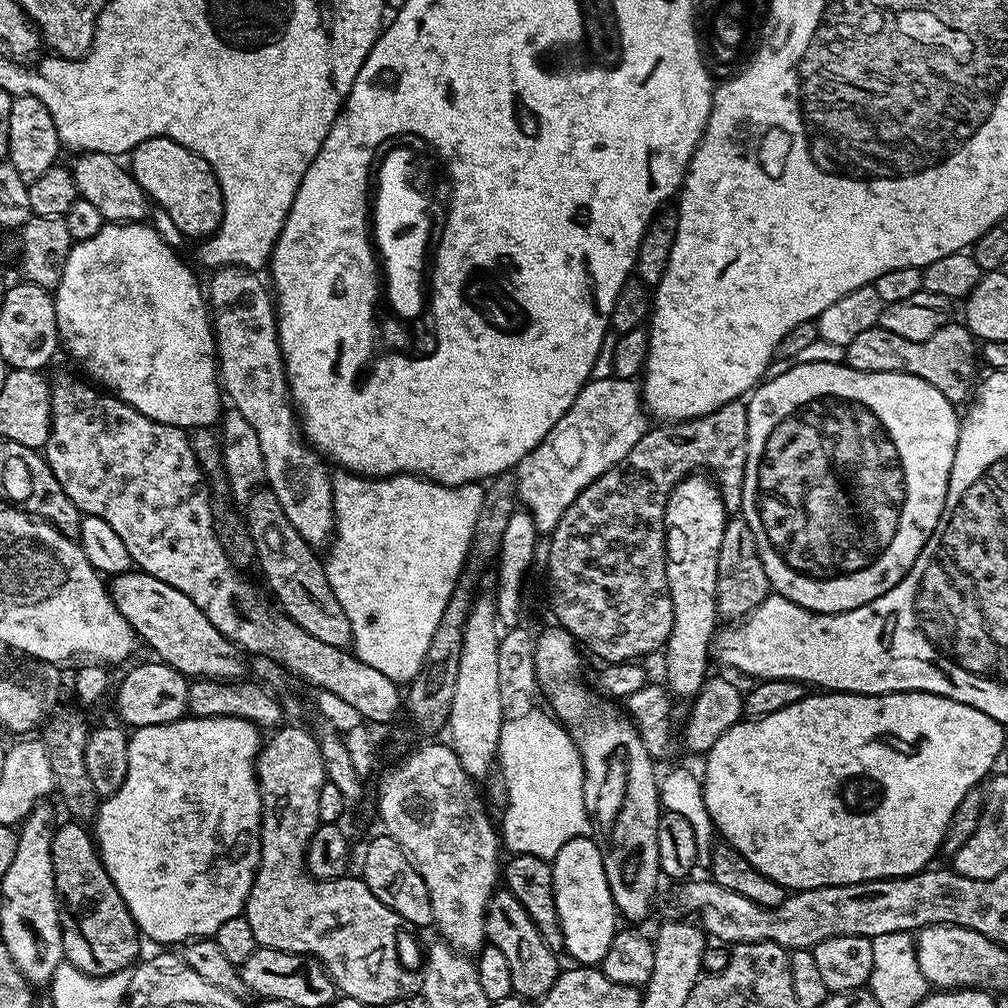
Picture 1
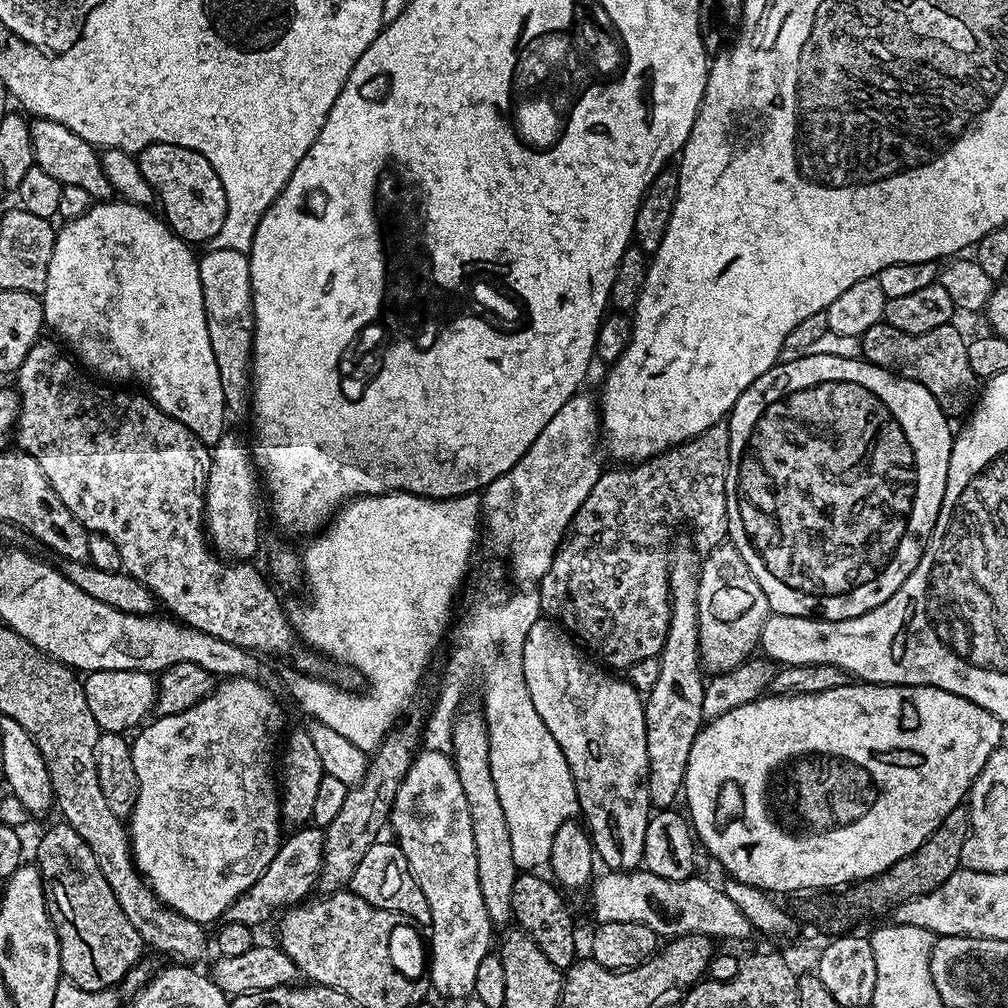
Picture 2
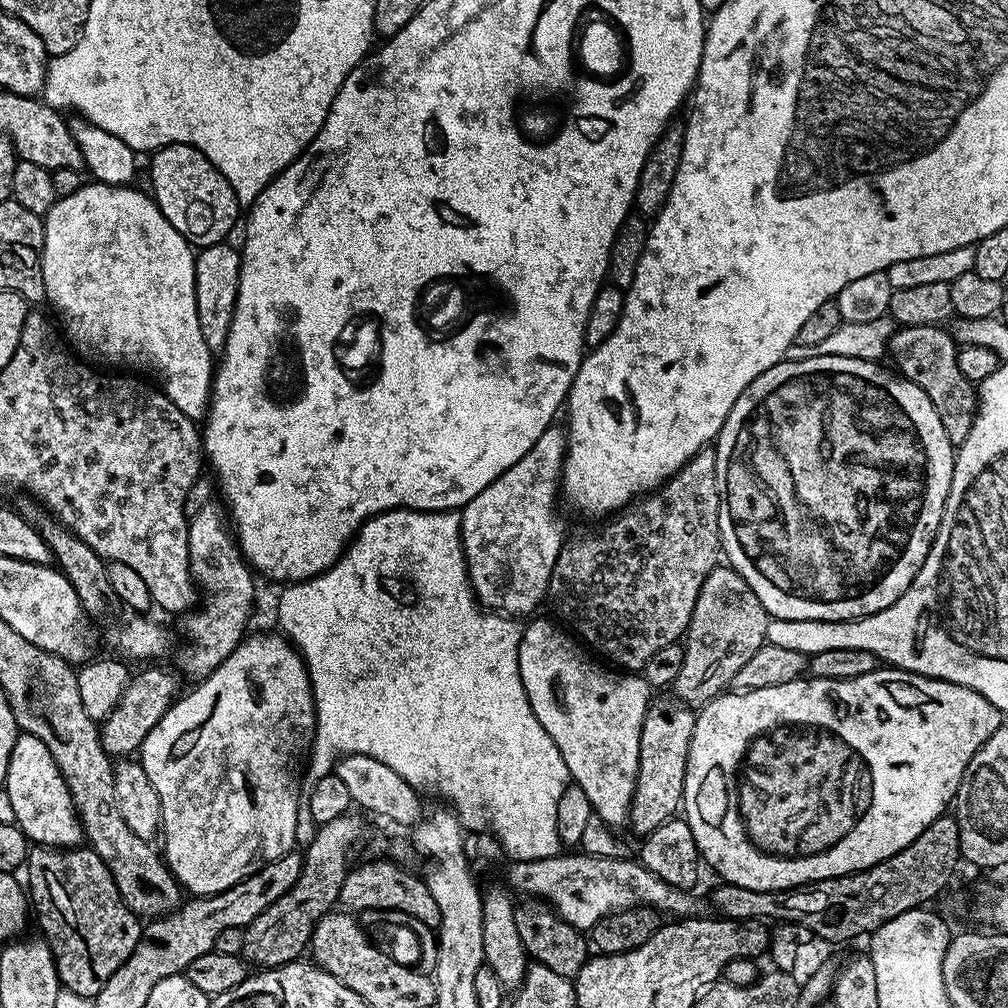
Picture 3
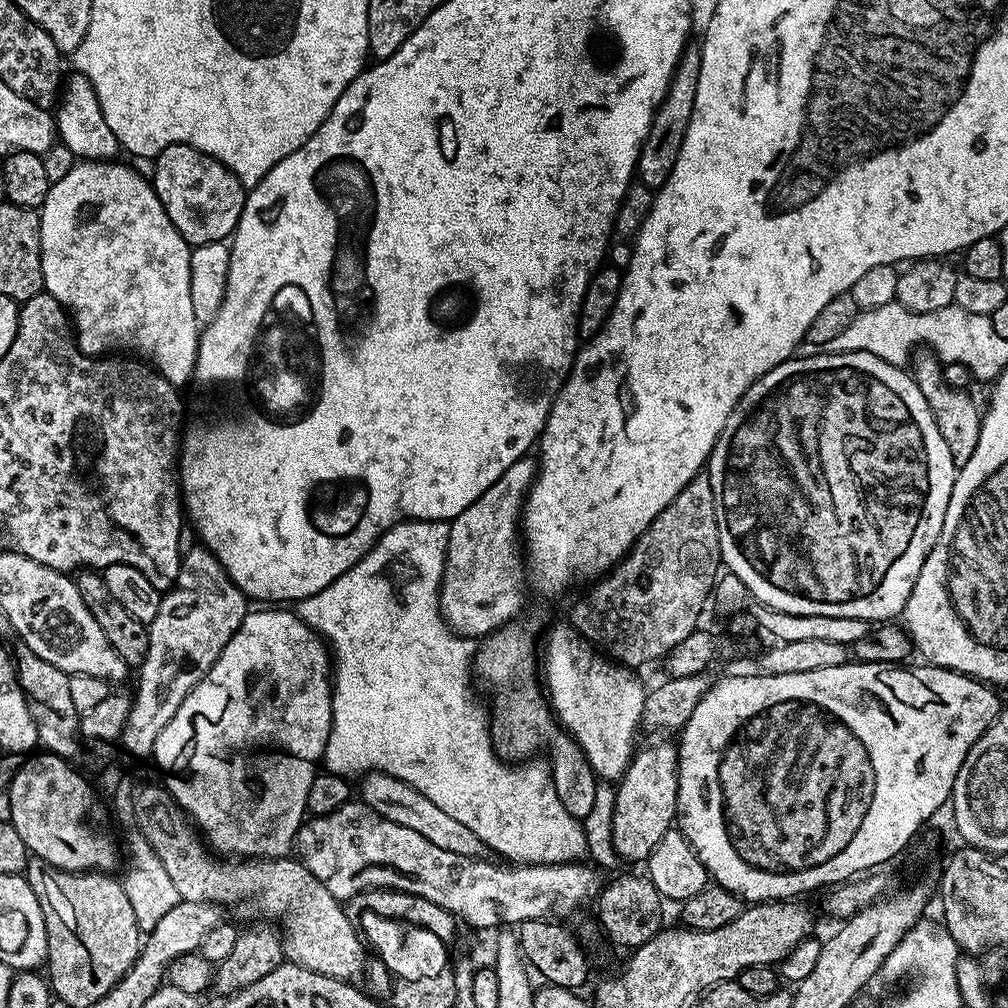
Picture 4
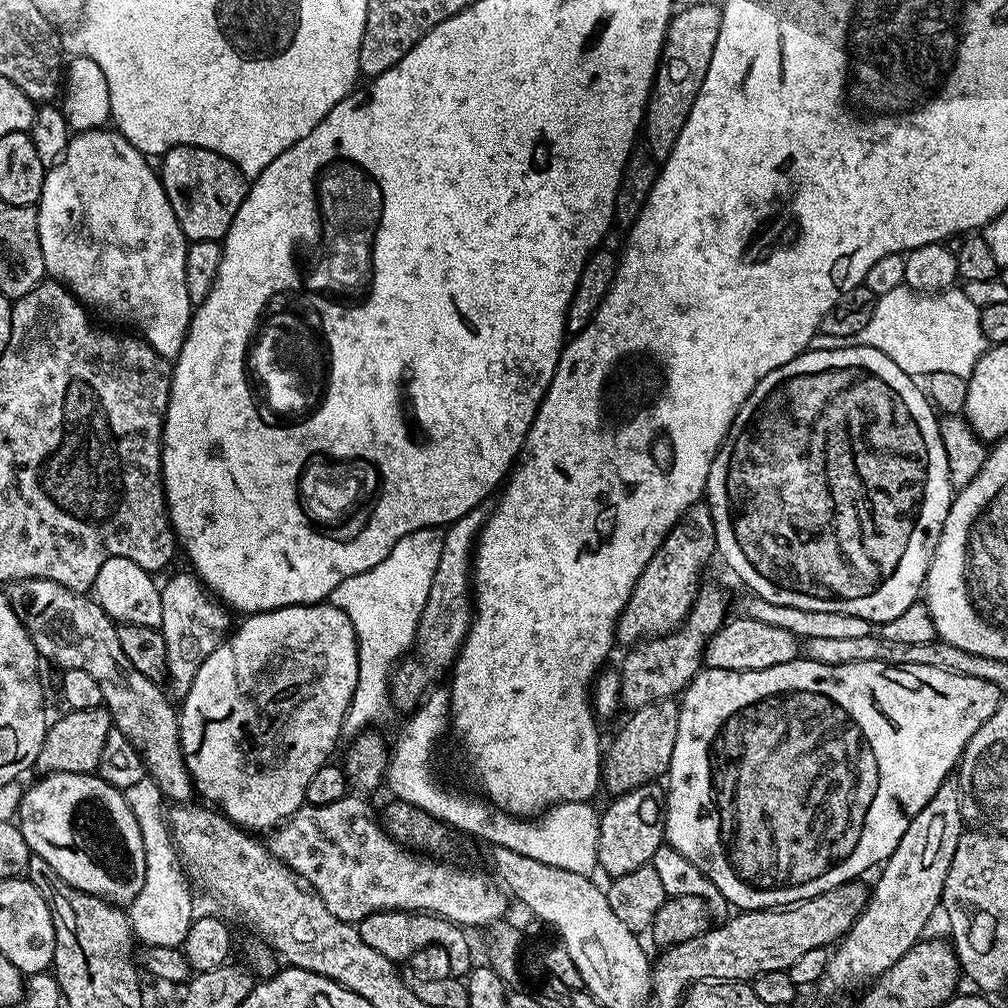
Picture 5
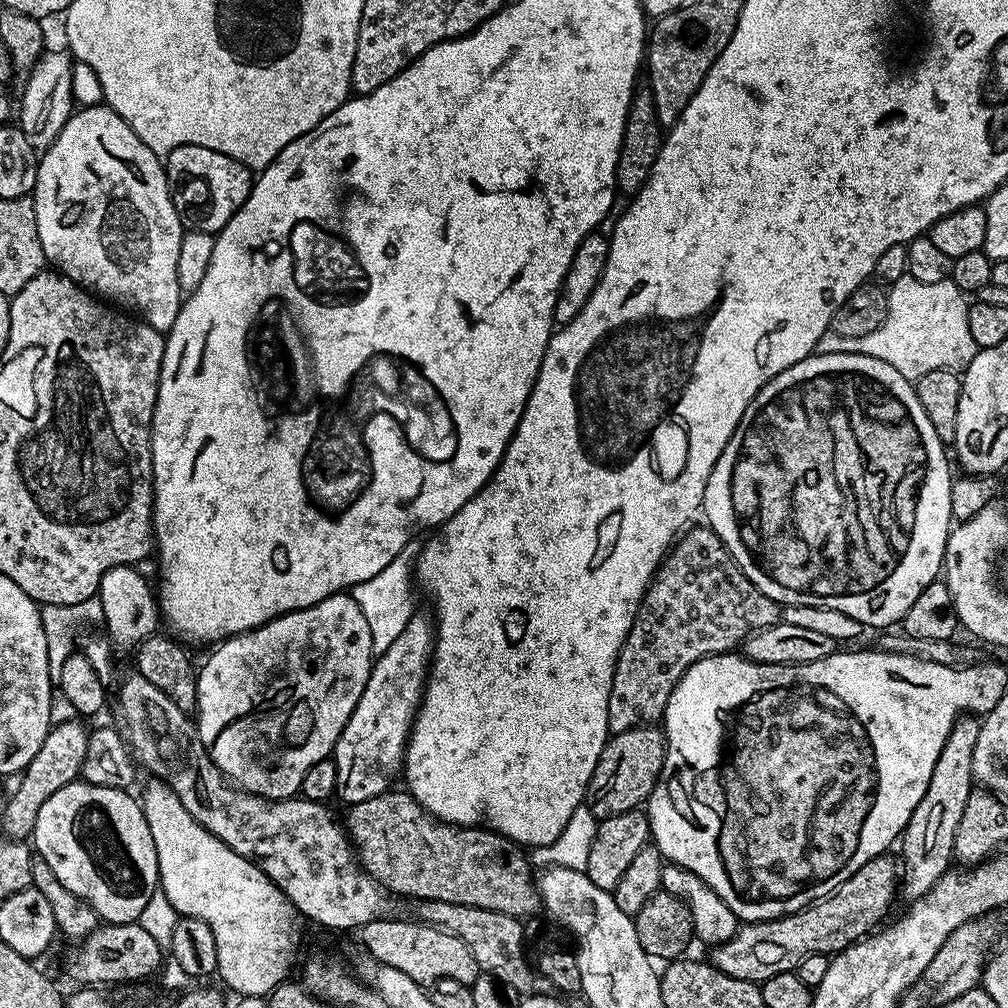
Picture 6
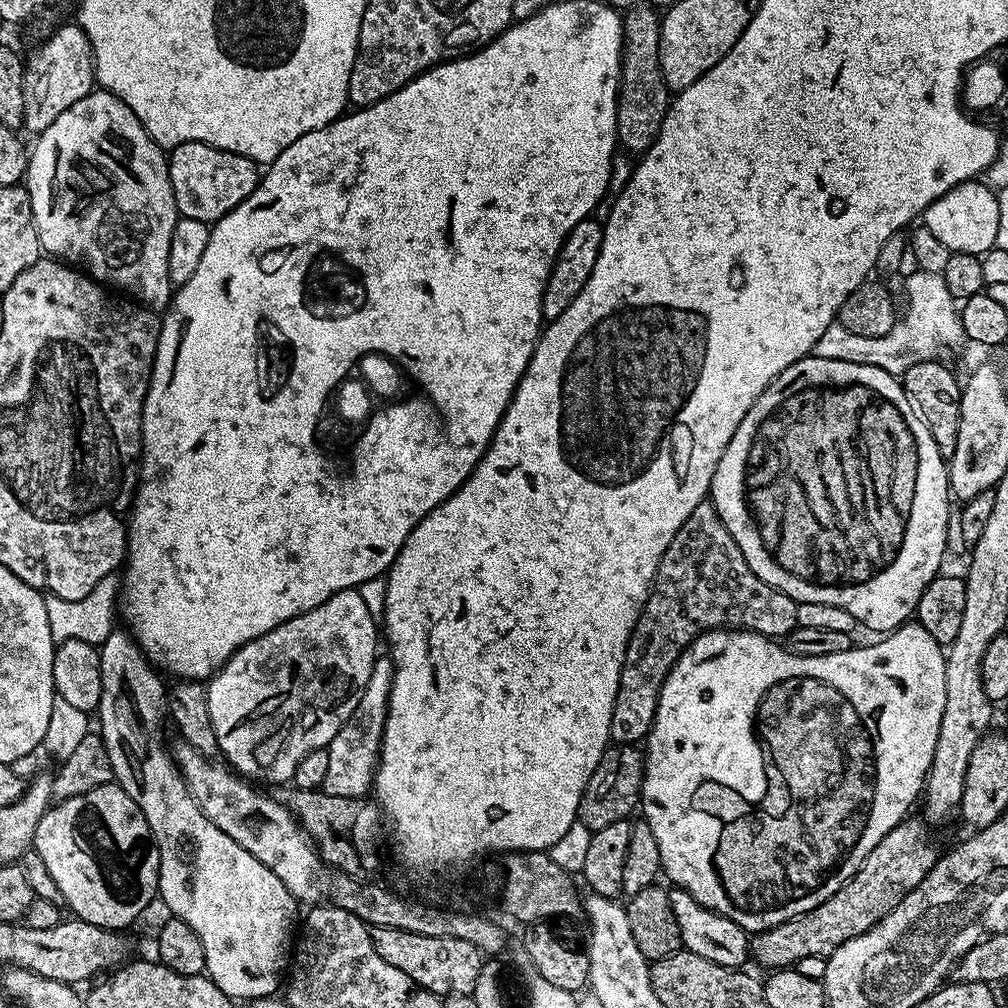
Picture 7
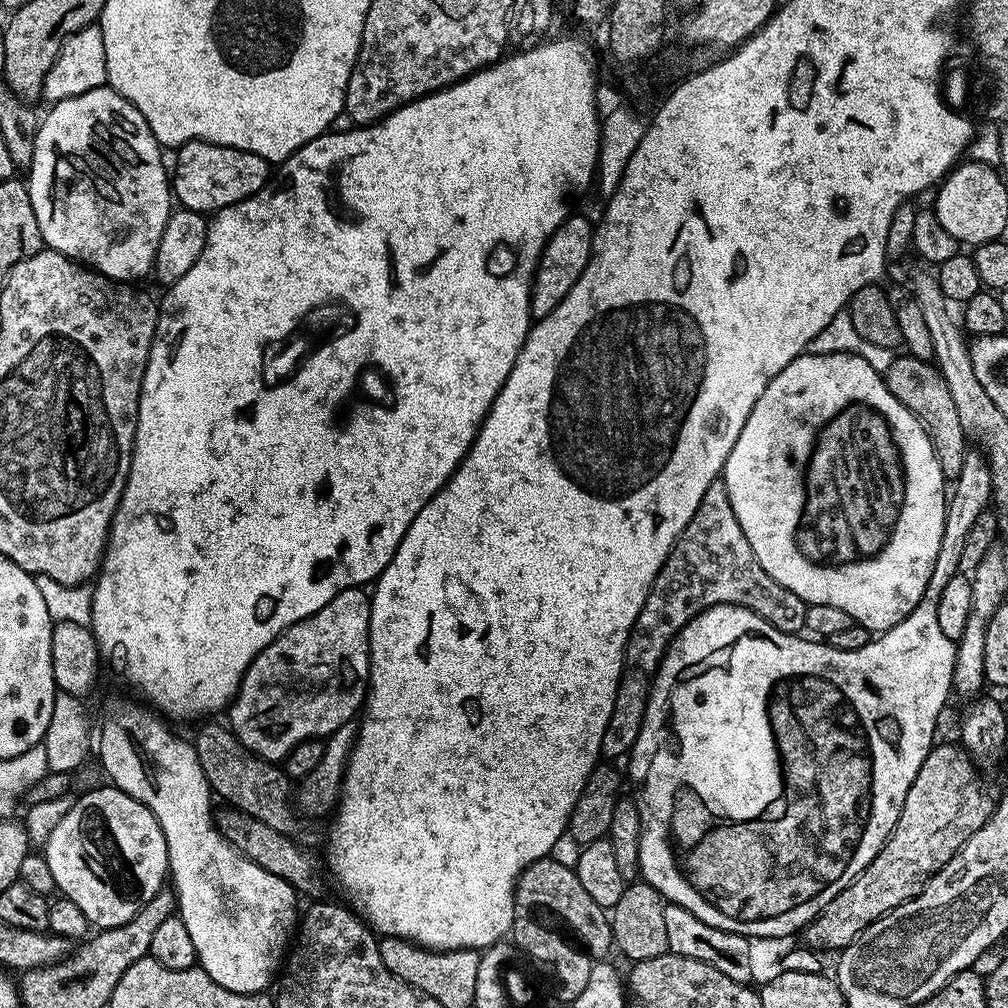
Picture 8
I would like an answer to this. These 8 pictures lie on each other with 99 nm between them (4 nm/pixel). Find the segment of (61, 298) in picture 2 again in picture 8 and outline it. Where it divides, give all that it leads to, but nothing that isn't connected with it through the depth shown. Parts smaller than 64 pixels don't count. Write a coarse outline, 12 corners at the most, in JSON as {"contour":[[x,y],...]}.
{"contour":[[110,87],[57,100],[26,183],[45,245],[156,266],[162,145]]}

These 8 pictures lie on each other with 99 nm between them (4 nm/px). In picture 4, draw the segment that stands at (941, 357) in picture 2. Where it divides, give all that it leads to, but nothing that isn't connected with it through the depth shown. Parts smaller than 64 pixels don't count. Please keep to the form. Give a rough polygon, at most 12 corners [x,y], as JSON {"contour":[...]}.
{"contour":[[927,350],[910,375],[934,414],[957,466],[970,462],[981,405],[946,382],[944,364]]}

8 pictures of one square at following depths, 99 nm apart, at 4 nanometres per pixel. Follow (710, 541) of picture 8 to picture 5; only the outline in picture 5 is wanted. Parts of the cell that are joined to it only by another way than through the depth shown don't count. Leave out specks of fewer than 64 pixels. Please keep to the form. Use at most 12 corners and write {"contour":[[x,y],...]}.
{"contour":[[701,587],[679,628],[627,649],[620,703],[679,697],[726,623],[720,588]]}

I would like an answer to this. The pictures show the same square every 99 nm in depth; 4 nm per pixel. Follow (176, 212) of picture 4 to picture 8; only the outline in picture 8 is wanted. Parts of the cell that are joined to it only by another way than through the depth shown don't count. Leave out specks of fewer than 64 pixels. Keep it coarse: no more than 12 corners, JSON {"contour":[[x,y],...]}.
{"contour":[[181,144],[179,207],[215,214],[270,179],[258,154]]}

